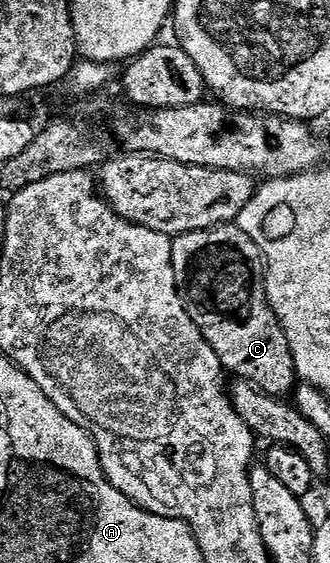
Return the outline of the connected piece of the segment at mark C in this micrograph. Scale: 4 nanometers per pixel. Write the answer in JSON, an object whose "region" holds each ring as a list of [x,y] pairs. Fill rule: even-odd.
{"region":[[[237,223],[182,233],[172,240],[172,261],[176,283],[186,303],[188,315],[212,351],[216,351],[223,370],[227,374],[235,373],[235,378],[252,383],[273,397],[285,398],[293,394],[300,378],[292,359],[292,347],[276,311],[272,311],[270,306],[266,294],[266,263],[260,247],[256,247],[251,237],[244,235]]]}

